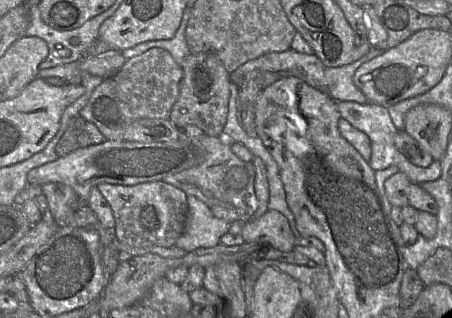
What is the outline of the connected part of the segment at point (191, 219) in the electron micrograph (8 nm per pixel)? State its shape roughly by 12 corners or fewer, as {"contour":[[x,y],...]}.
{"contour":[[187,195],[175,246],[188,253],[219,244],[231,224]]}

